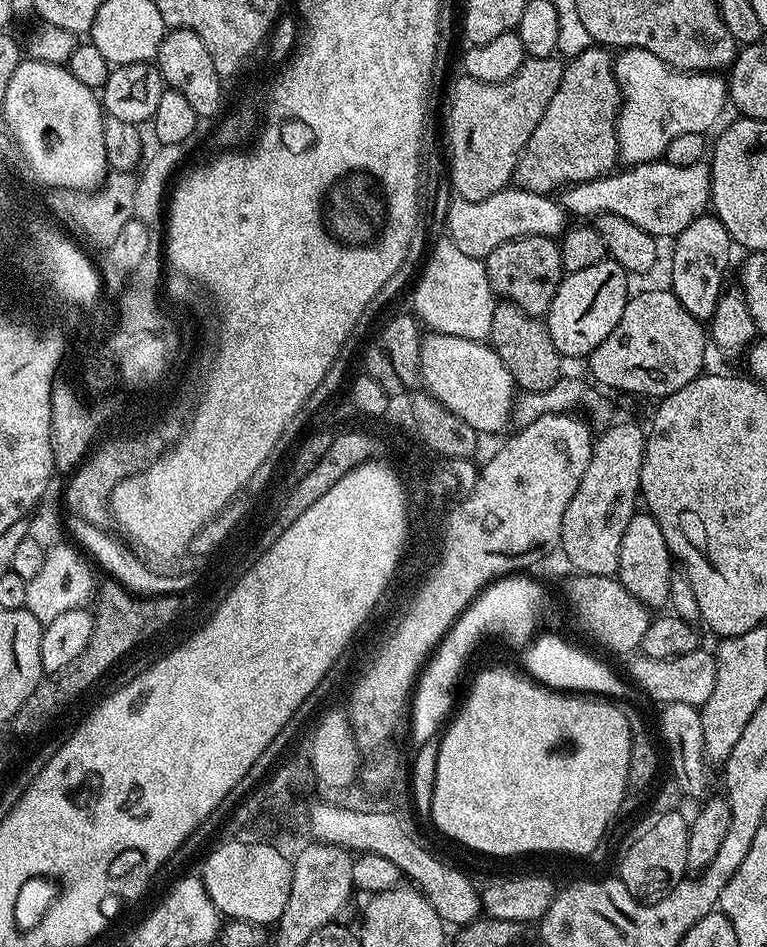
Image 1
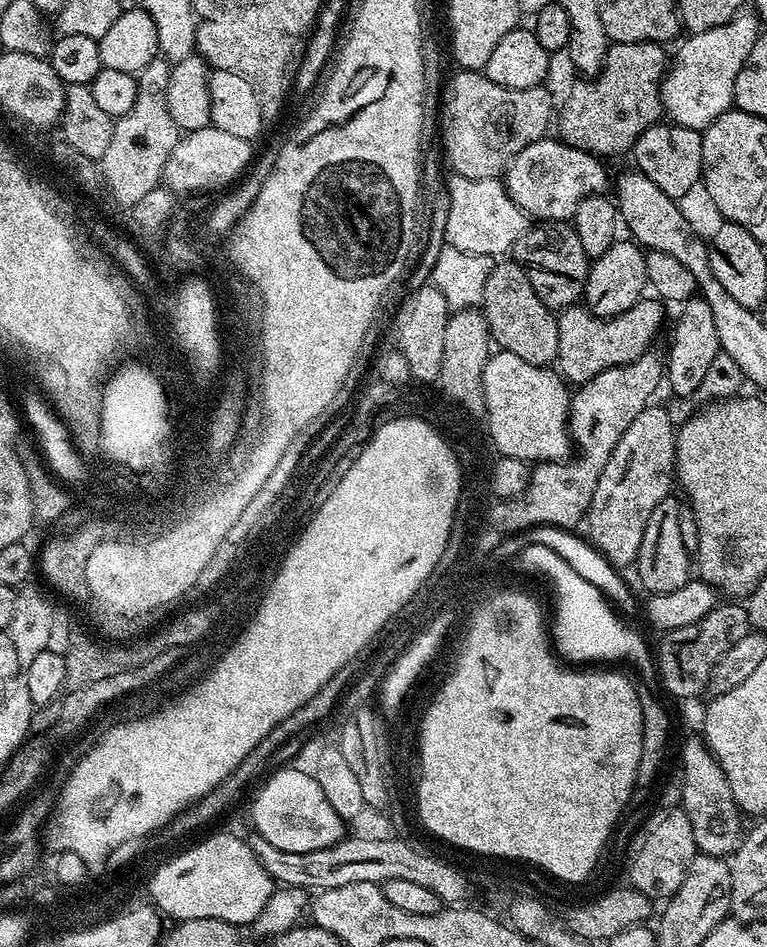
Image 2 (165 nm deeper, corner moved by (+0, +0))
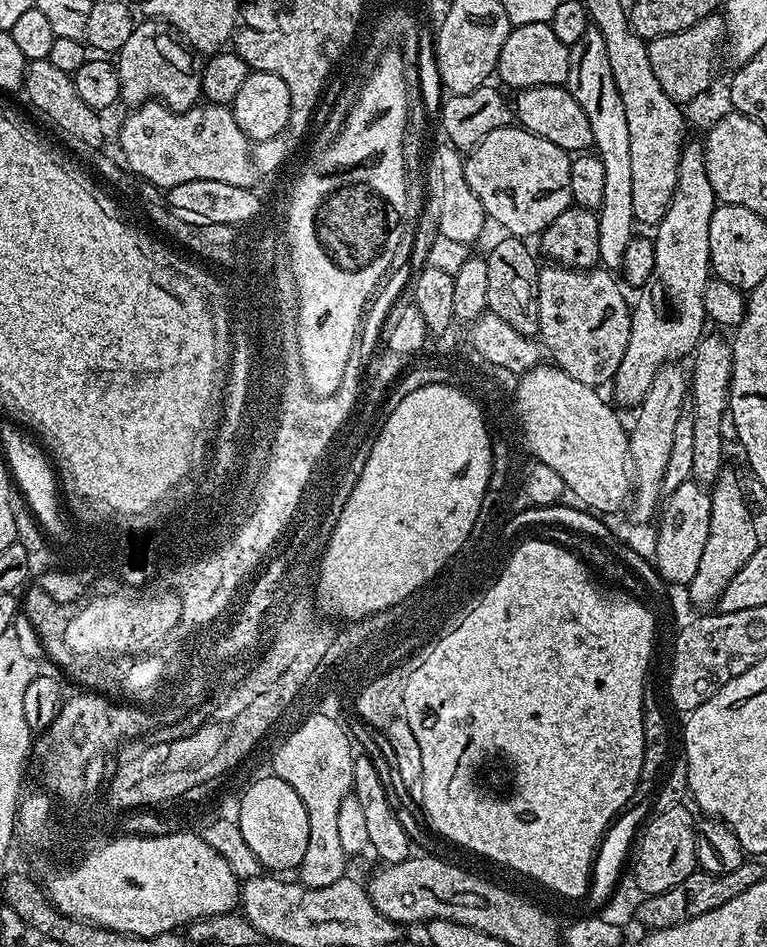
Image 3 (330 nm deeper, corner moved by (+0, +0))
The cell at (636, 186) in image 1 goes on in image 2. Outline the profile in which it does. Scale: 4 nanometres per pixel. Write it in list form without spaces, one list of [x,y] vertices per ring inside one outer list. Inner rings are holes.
[[[545,138],[526,146],[509,162],[502,183],[513,202],[529,217],[537,216],[540,222],[568,222],[578,210],[578,202],[603,193],[607,184],[609,187],[610,176],[608,180],[603,163],[599,155],[576,149],[559,138]]]

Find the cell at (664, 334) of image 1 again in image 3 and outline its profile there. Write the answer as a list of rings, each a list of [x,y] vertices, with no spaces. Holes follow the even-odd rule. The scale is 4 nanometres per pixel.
[[[603,266],[587,272],[547,267],[539,269],[536,289],[540,319],[538,336],[547,355],[548,352],[552,355],[551,363],[578,382],[607,385],[618,370],[630,342],[632,308],[630,300],[624,297],[621,281],[612,280],[613,273]]]

